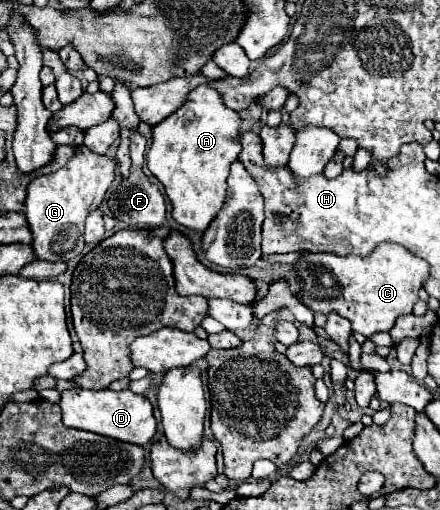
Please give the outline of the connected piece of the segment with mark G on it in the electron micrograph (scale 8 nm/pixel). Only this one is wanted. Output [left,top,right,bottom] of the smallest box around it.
[26,145,116,261]

